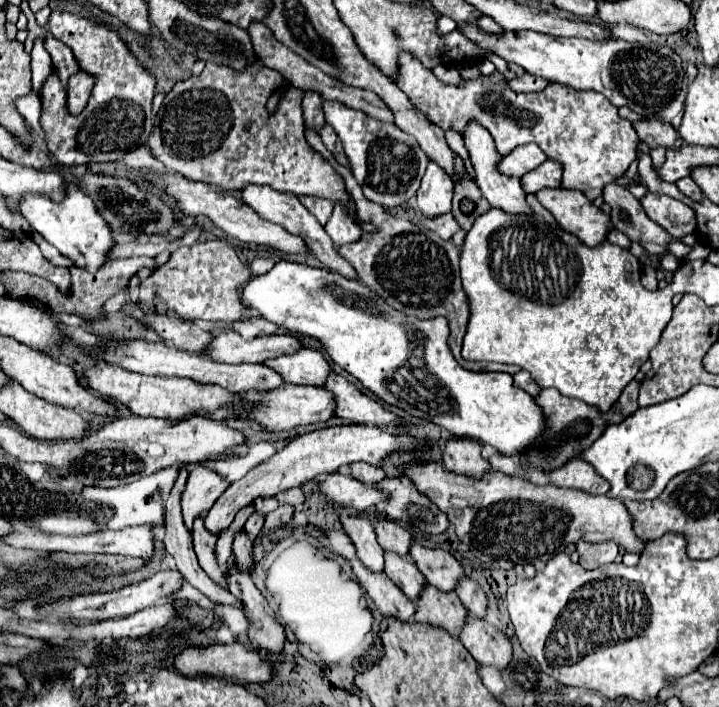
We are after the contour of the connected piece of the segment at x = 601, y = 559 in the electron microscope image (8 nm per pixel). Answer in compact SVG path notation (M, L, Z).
M578 541L576 549L580 553L580 565L584 569L596 569L600 565L606 565L616 559L618 555L618 545L614 541L606 543L588 543L588 541Z

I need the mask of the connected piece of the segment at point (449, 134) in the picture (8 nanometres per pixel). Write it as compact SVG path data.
M449 129L445 131L445 137L449 147L463 159L468 174L473 180L475 180L475 172L470 162L469 154L466 147L464 146L461 135L454 130Z

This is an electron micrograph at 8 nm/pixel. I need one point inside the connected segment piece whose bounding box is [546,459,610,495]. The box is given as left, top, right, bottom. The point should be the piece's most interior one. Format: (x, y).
(578, 474)

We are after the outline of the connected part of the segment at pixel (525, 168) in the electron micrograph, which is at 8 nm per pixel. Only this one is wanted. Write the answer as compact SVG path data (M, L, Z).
M528 143L504 155L498 163L498 171L510 177L522 177L534 167L538 167L542 161L546 161L546 155L542 153L542 149L538 149L536 143Z

